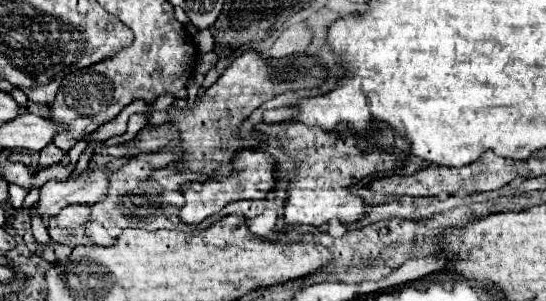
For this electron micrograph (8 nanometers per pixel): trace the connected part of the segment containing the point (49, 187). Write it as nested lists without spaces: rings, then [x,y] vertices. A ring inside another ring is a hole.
[[[95,167],[91,171],[83,171],[77,177],[69,177],[67,181],[47,181],[41,187],[41,199],[37,203],[39,215],[47,221],[47,215],[61,211],[65,205],[81,203],[91,205],[97,203],[107,193],[107,169]]]

